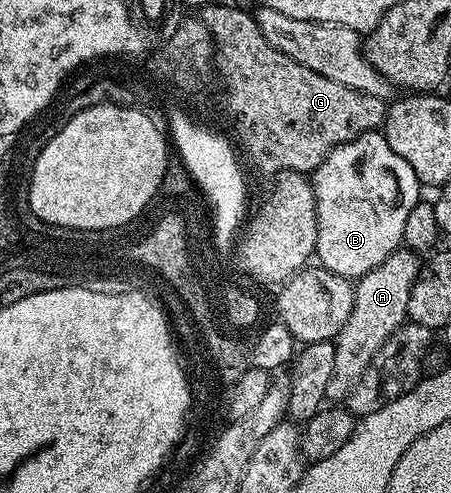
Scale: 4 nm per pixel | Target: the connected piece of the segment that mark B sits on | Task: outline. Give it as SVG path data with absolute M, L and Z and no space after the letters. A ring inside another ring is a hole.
M384 132L364 133L332 149L311 174L317 208L317 247L315 257L320 268L340 277L356 279L367 275L403 245L403 227L407 215L423 197L423 186L418 181L411 163L395 155Z

